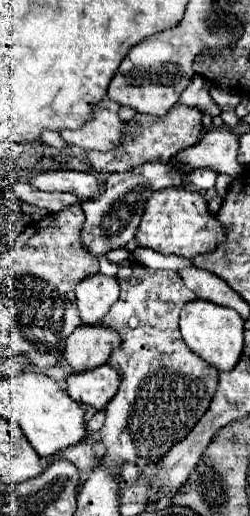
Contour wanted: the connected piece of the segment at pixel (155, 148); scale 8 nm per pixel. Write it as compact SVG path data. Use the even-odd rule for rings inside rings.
M176 103L164 117L154 117L154 115L150 117L150 115L136 113L136 117L126 123L122 145L118 145L116 149L112 149L108 153L90 151L88 163L100 173L124 173L146 161L168 163L178 151L198 143L200 135L202 135L202 113L194 107Z

